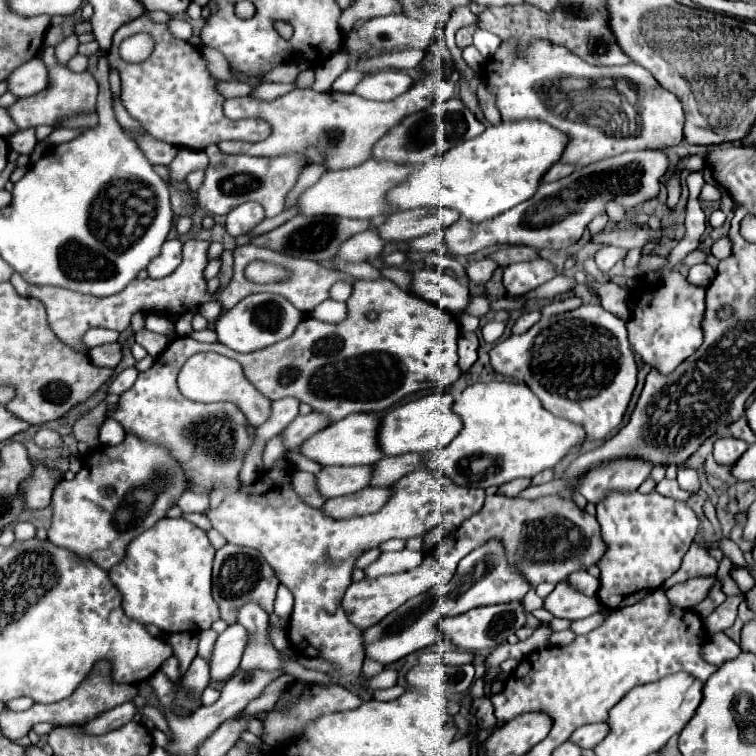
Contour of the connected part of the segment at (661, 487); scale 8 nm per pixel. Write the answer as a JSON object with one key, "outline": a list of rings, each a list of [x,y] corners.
{"outline":[[[664,478],[664,480],[656,486],[656,490],[658,490],[662,496],[670,496],[670,498],[676,498],[676,500],[682,500],[682,502],[686,502],[686,500],[690,498],[690,494],[688,494],[686,490],[682,490],[676,480],[668,480],[668,478]]]}

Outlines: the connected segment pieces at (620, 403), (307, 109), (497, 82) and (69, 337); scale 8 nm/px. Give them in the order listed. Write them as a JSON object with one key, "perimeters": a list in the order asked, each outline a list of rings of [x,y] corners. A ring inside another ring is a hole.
{"perimeters":[[[[598,304],[572,310],[564,316],[538,320],[528,332],[498,342],[490,350],[490,364],[498,374],[526,384],[538,396],[540,404],[548,412],[572,424],[582,426],[586,432],[584,442],[604,440],[614,428],[622,424],[632,392],[636,388],[636,374],[638,374],[636,358],[628,346],[624,322],[614,314],[606,312]]],[[[436,72],[424,82],[416,82],[408,92],[390,100],[390,102],[374,102],[356,94],[342,92],[314,92],[314,90],[292,90],[274,102],[258,102],[250,96],[232,98],[224,102],[224,114],[232,120],[238,118],[264,118],[272,126],[272,134],[256,144],[250,142],[222,142],[218,148],[226,154],[248,154],[248,156],[280,156],[284,152],[302,152],[310,156],[310,162],[324,162],[330,170],[334,168],[350,168],[366,162],[370,158],[370,150],[378,138],[384,136],[388,128],[398,124],[404,116],[424,110],[432,104],[432,86],[434,80],[450,80],[456,82],[458,74]]],[[[504,40],[486,64],[488,88],[496,98],[496,108],[502,120],[542,120],[568,136],[568,144],[558,162],[574,164],[576,168],[598,160],[618,156],[626,150],[656,150],[676,146],[684,134],[684,110],[678,96],[660,88],[654,76],[638,64],[626,66],[590,66],[568,48],[550,40],[530,40],[526,50],[518,50],[518,40]]],[[[188,240],[184,244],[184,258],[182,264],[166,278],[134,278],[122,292],[106,298],[96,298],[96,296],[86,296],[78,292],[70,292],[64,288],[38,288],[32,284],[26,284],[18,274],[12,276],[12,286],[16,288],[18,294],[38,298],[48,312],[48,322],[52,322],[52,332],[58,336],[60,342],[70,346],[76,352],[86,352],[88,348],[82,342],[82,336],[90,328],[110,328],[122,332],[128,324],[134,312],[156,312],[164,316],[172,314],[182,314],[190,310],[192,306],[198,306],[202,302],[208,302],[214,298],[214,294],[206,294],[206,280],[202,276],[204,268],[207,266],[207,250],[210,242],[202,240]]]]}

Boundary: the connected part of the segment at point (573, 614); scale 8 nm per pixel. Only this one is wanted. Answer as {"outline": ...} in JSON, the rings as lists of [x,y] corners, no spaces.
{"outline":[[[562,580],[556,584],[552,594],[544,600],[544,608],[550,610],[556,618],[578,620],[600,612],[604,606],[598,598],[588,598],[578,588],[574,588],[568,580]]]}

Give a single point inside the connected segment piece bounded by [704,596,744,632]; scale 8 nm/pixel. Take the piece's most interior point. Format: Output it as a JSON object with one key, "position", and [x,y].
{"position":[723,617]}

